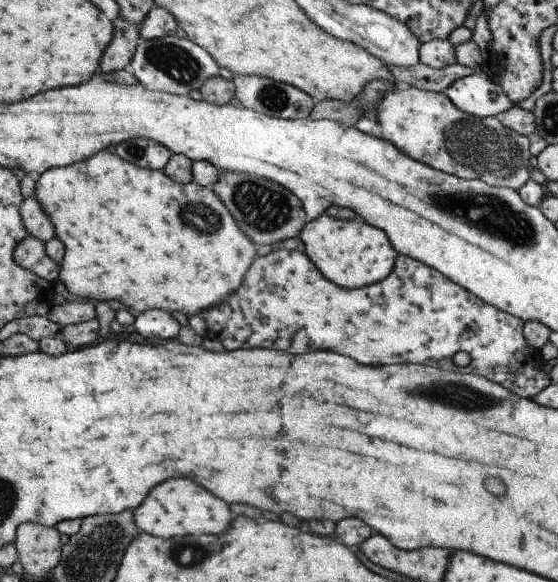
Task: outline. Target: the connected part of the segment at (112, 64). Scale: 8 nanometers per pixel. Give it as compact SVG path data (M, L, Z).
M119 17L114 21L114 39L103 52L99 73L108 74L121 71L134 59L138 42L141 40L139 27L129 25L125 19Z

